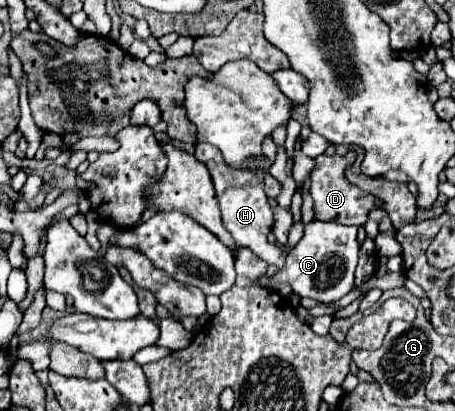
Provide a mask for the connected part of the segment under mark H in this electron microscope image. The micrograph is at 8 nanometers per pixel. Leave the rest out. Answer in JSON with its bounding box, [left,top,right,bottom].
[193,143,285,269]

